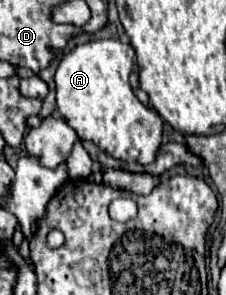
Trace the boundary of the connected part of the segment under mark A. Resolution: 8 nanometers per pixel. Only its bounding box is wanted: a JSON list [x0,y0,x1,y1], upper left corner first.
[53,38,163,164]

